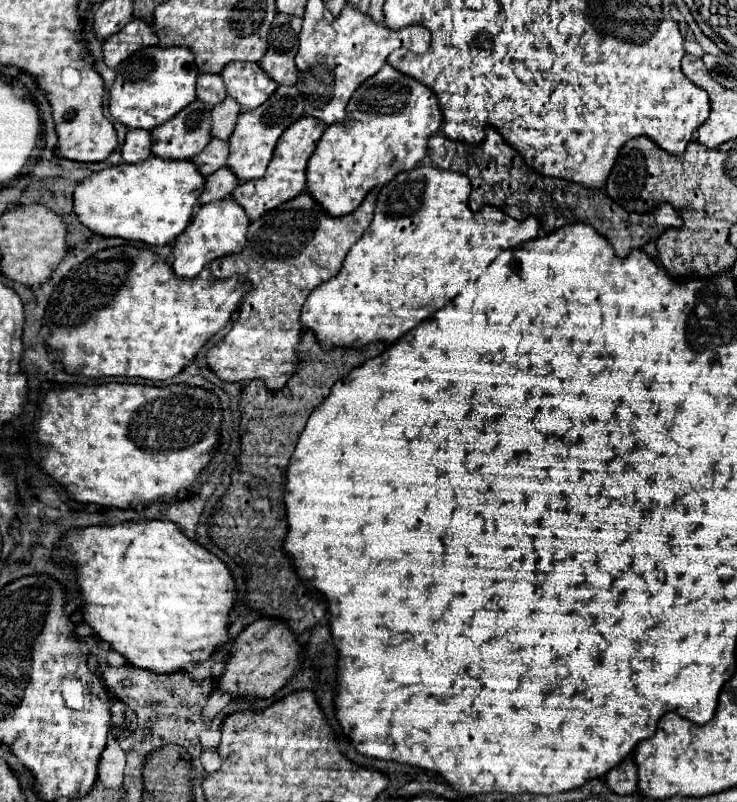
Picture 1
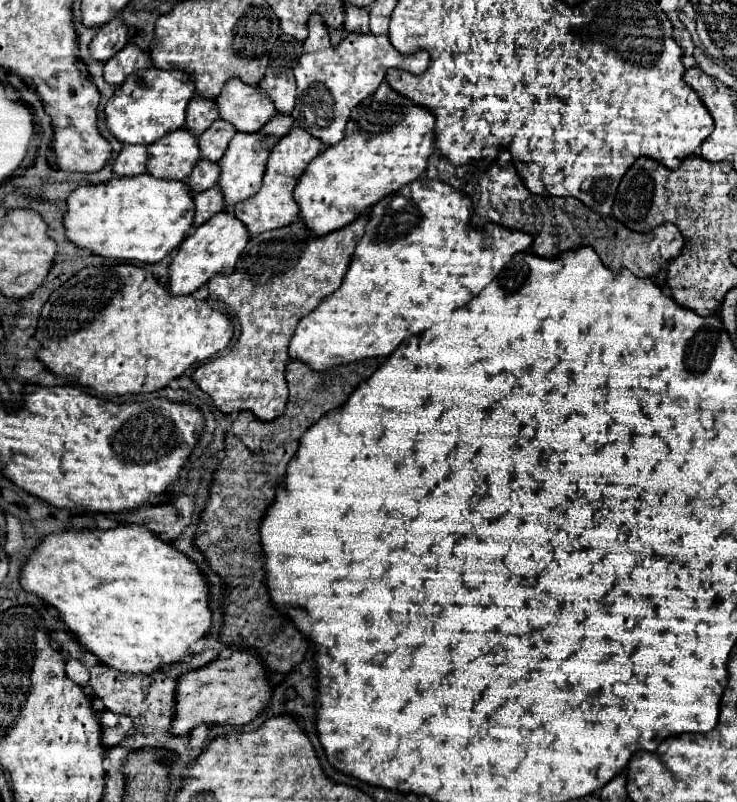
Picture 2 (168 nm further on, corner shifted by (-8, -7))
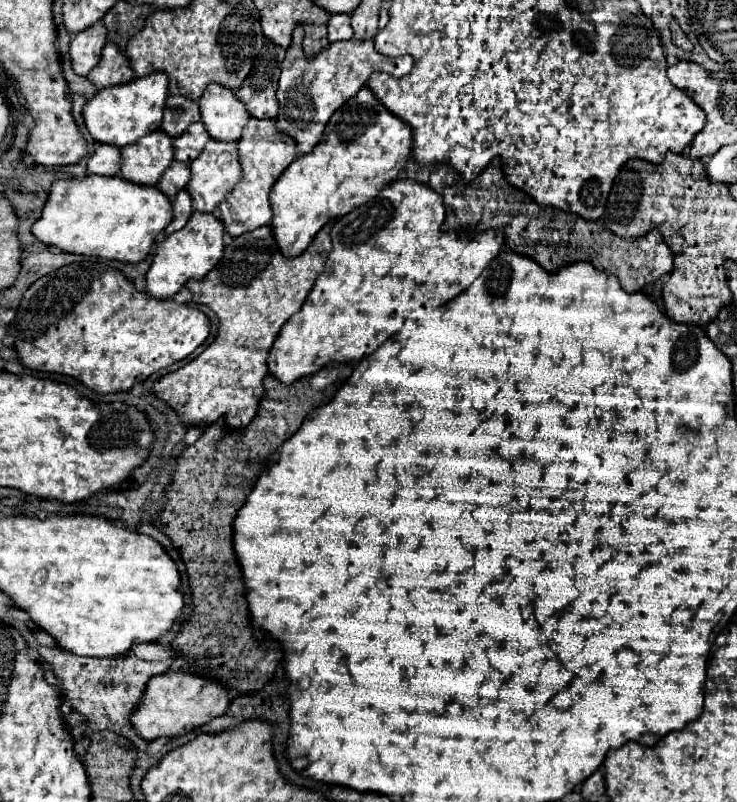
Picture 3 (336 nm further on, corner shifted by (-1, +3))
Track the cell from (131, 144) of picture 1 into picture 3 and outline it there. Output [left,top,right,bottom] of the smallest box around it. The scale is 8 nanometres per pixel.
[88,145,122,175]

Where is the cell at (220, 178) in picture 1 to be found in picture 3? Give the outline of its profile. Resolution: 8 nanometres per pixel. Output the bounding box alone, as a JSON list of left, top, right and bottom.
[166,189,192,233]

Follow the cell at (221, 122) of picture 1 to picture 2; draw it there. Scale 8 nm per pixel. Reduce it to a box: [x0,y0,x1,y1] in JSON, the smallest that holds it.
[199,119,235,161]

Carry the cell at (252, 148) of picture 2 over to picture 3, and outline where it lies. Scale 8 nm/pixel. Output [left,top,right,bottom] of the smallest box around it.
[188,139,242,213]

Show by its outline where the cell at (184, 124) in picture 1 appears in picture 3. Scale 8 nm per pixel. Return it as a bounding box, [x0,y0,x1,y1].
[120,129,174,185]

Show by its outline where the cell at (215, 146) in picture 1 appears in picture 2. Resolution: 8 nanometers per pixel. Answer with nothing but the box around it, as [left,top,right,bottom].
[185,161,219,195]

